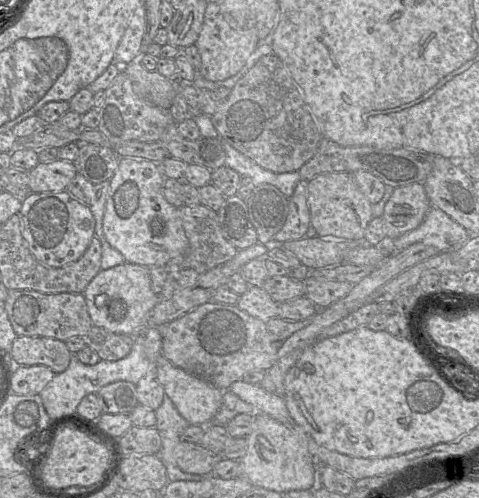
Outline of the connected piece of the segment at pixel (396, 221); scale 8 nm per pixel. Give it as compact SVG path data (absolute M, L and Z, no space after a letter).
M423 183L396 187L382 214L387 239L395 239L416 229L430 207Z

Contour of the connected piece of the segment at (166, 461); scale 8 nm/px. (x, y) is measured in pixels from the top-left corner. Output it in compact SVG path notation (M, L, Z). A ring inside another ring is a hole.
M166 395L161 406L155 411L155 415L155 428L161 438L158 456L166 468L168 482L199 481L207 477L185 473L178 467L174 458L174 449L181 441L181 435L189 424Z

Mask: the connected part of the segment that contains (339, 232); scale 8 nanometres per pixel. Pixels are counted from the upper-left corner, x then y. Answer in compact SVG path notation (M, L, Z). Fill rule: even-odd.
M330 172L315 176L307 183L310 226L323 238L363 239L372 220L372 204L358 189L352 173Z

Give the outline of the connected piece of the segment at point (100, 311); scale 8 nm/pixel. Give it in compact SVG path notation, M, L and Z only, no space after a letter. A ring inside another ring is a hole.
M123 263L101 270L83 292L93 326L135 337L147 328L147 318L159 302L151 287L149 268Z

